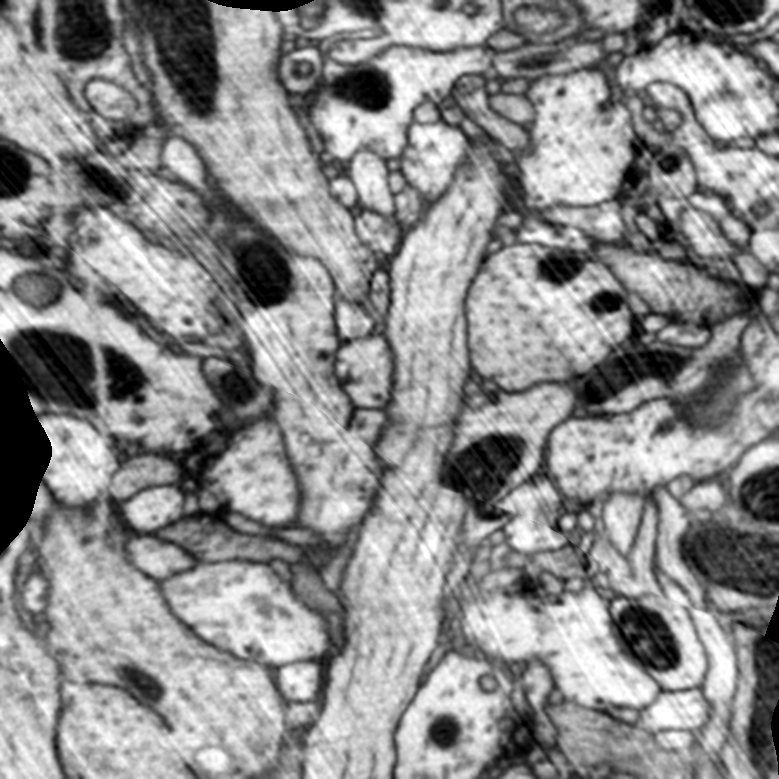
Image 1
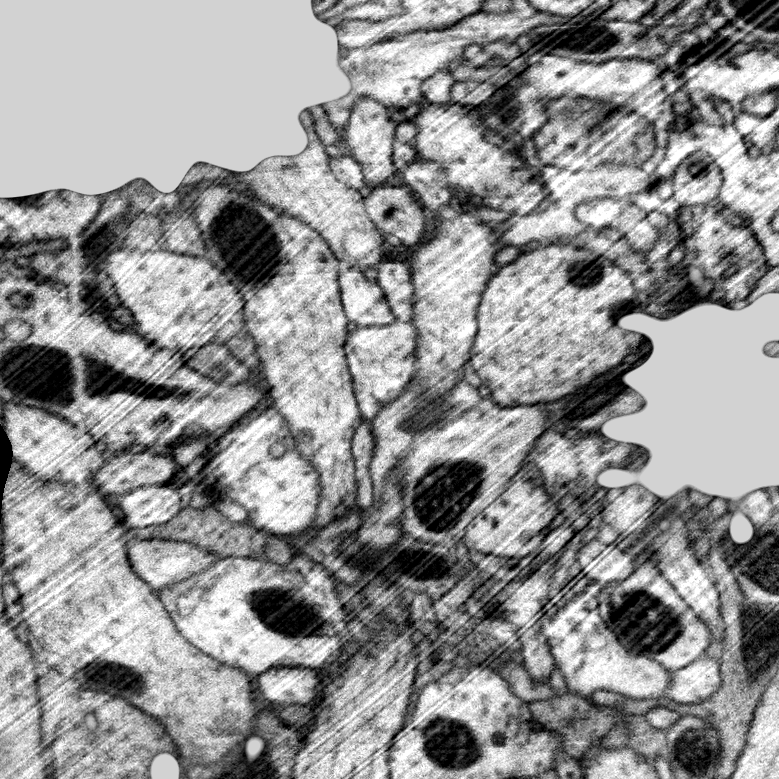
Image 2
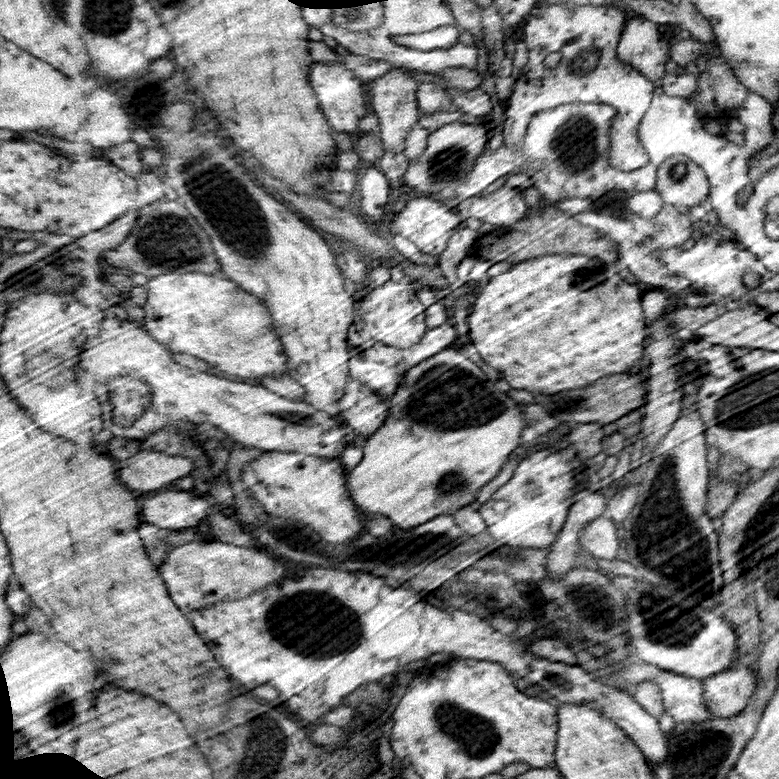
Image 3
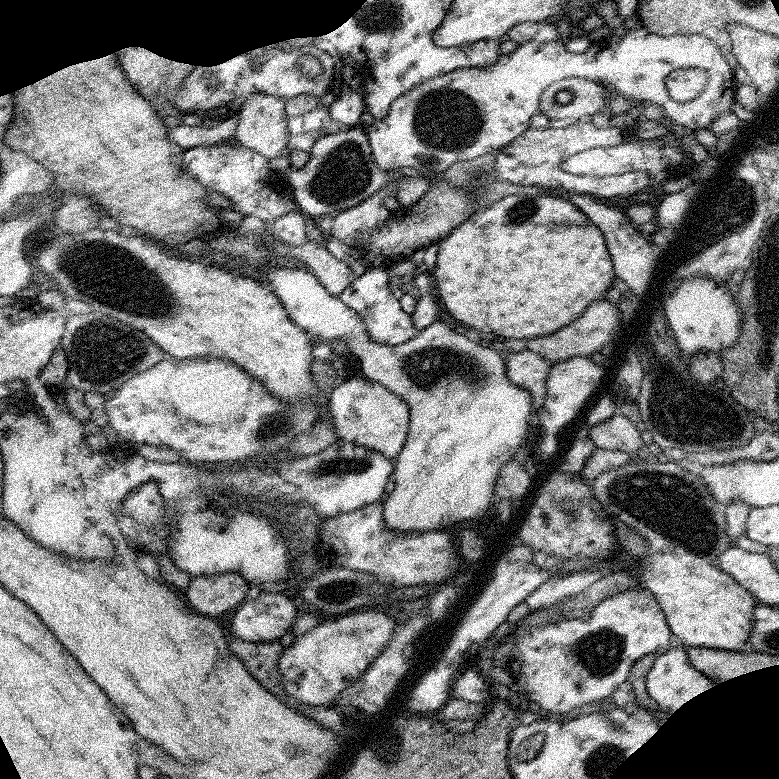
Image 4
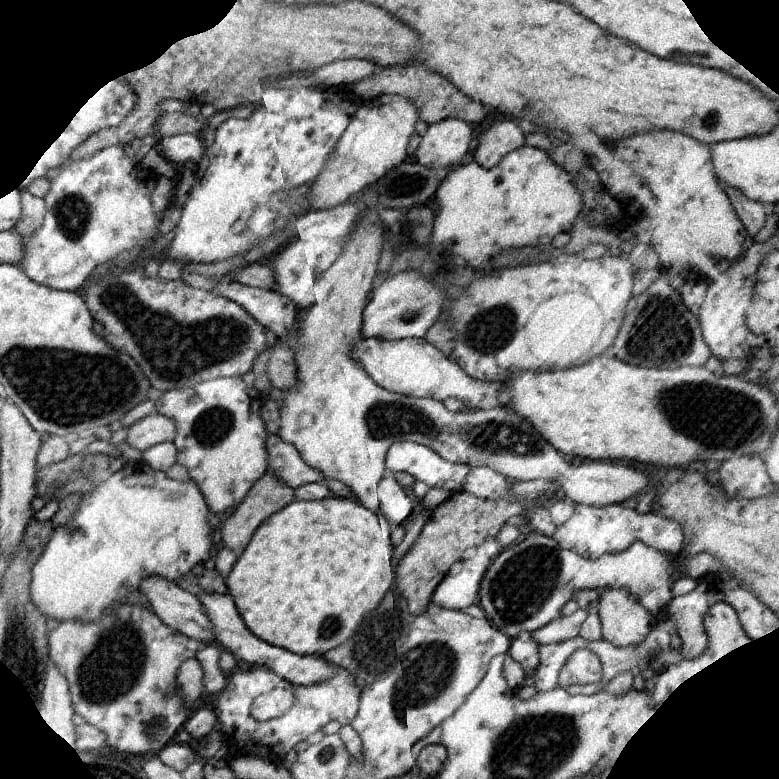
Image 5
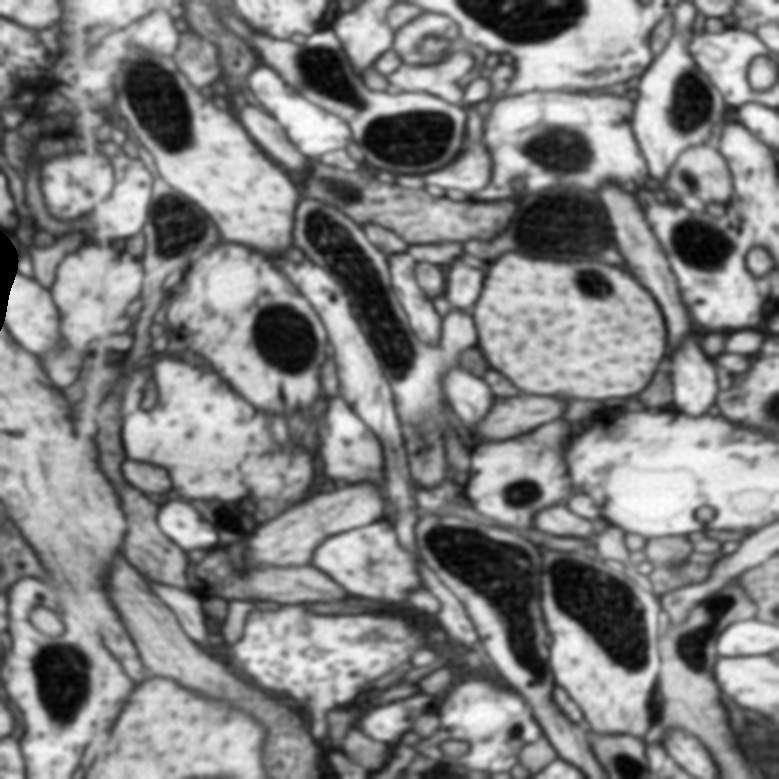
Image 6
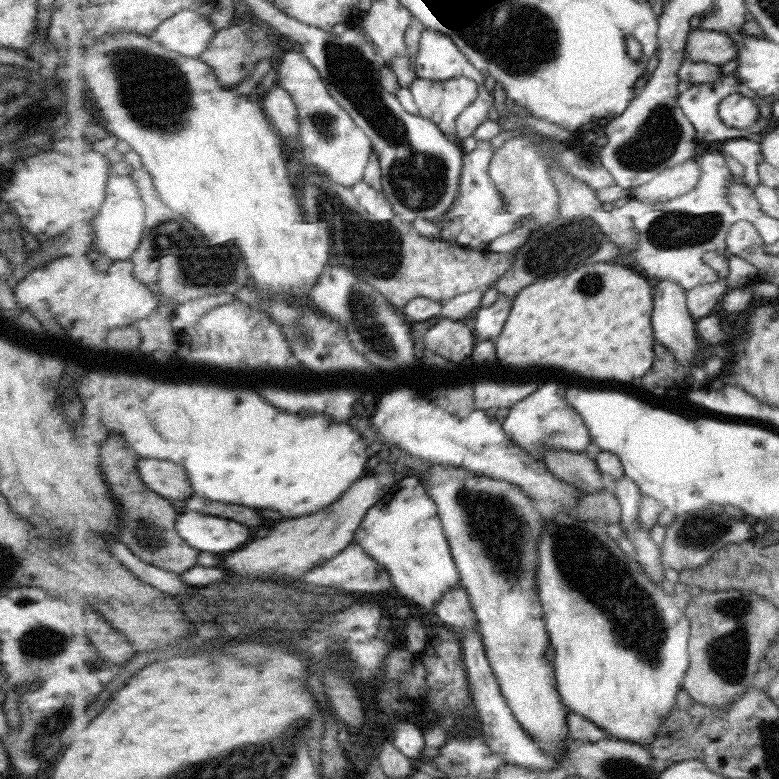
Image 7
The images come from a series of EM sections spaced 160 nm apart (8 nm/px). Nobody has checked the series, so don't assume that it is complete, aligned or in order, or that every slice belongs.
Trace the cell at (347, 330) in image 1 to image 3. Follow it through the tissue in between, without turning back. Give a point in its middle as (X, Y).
(393, 313)

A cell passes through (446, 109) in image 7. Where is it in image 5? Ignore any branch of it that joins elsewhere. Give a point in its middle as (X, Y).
(564, 628)

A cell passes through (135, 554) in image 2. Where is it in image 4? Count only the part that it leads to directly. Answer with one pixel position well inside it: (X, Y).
(320, 665)

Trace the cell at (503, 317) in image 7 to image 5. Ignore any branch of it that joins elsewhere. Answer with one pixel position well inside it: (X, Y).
(396, 506)

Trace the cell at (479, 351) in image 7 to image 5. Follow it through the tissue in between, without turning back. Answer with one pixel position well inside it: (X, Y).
(354, 439)

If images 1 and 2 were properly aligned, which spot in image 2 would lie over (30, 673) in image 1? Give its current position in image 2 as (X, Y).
(19, 677)

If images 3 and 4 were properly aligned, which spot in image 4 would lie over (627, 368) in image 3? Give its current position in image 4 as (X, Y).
(604, 285)

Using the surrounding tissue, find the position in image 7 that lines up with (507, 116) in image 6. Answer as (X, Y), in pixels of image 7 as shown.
(497, 160)

